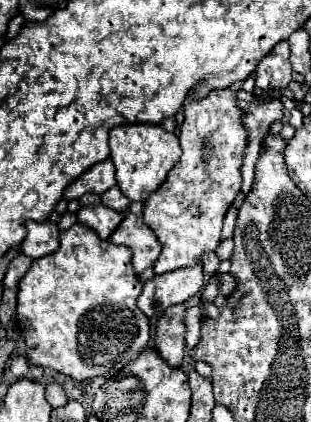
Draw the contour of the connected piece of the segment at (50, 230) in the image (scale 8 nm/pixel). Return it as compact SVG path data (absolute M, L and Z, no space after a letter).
M30 221L28 223L28 235L22 241L22 251L36 259L36 257L44 257L48 253L54 253L60 247L58 241L58 225L52 221Z

